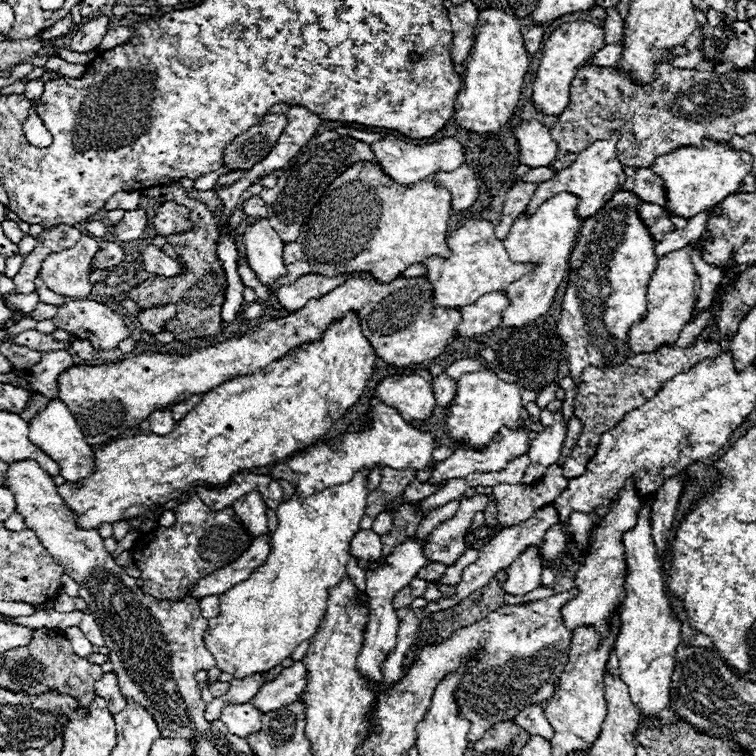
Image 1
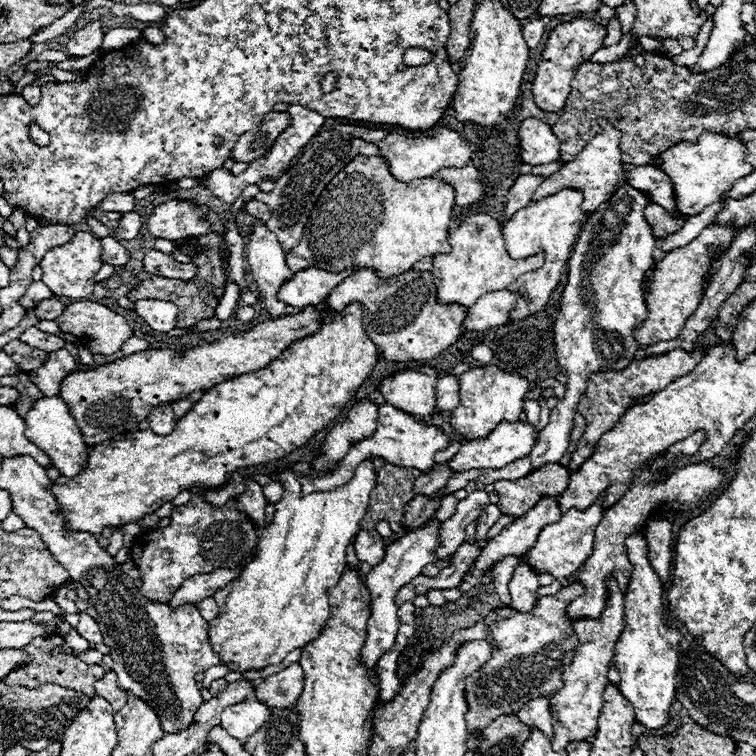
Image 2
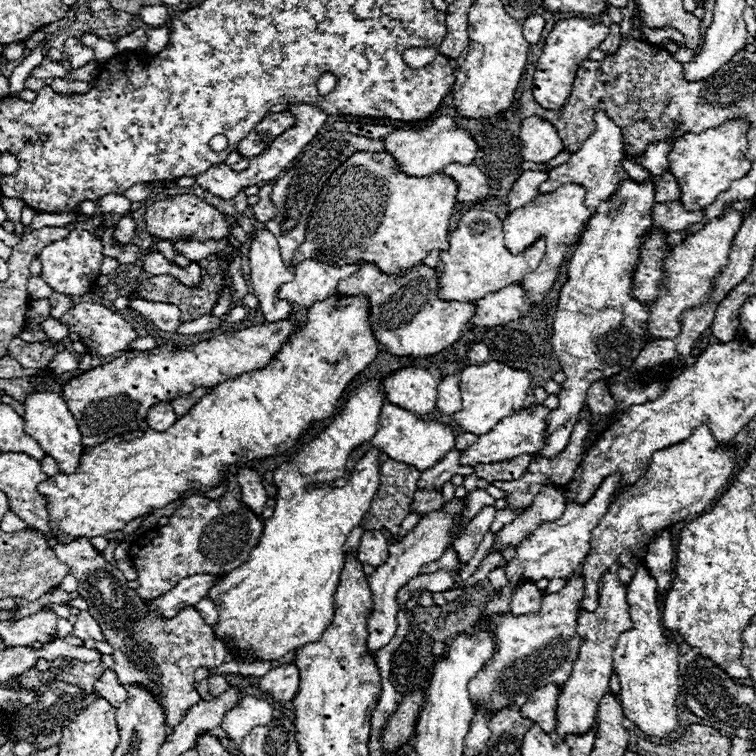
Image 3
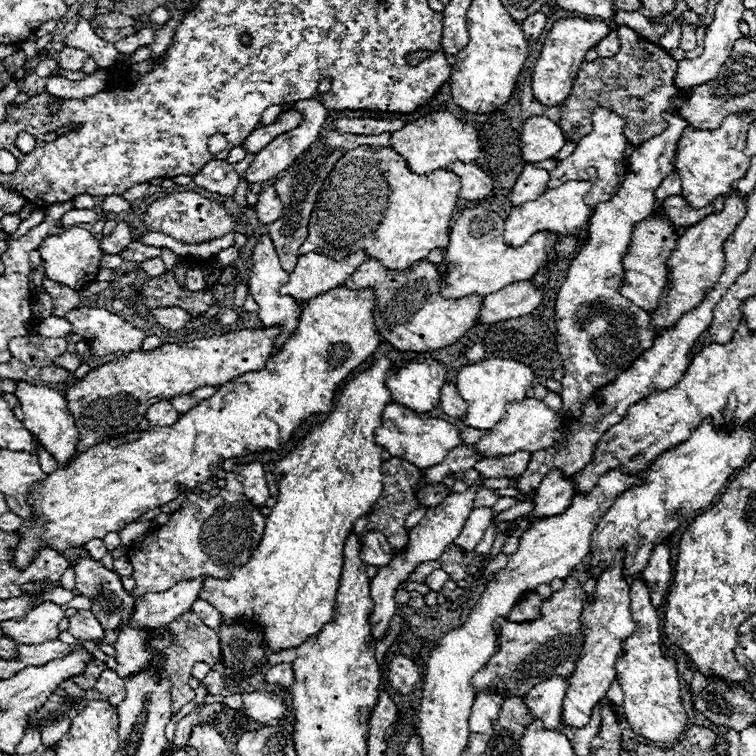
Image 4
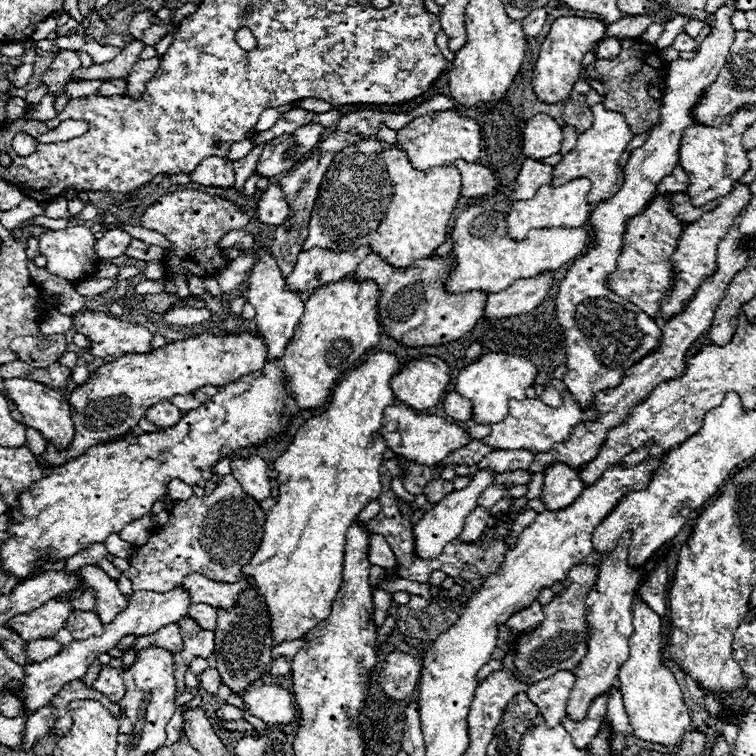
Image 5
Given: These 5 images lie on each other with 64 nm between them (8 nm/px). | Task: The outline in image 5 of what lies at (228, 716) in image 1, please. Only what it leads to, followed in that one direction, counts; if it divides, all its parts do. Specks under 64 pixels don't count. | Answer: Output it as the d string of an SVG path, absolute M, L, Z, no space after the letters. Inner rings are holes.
M262 684L242 694L242 698L250 714L266 724L292 724L298 718L294 698L282 684Z

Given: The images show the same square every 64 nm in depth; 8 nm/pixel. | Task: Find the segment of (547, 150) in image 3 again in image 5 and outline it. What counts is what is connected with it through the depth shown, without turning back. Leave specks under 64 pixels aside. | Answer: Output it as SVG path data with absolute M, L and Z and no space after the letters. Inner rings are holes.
M536 114L524 126L522 152L532 160L544 160L560 152L562 128L546 114Z

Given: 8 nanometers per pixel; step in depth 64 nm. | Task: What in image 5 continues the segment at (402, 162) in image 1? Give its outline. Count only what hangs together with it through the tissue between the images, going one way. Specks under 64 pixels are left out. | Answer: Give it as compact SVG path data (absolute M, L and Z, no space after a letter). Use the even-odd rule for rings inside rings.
M456 110L448 112L432 112L426 116L414 118L406 128L398 130L398 144L404 148L408 154L408 160L412 162L414 168L418 170L428 170L434 166L446 166L452 164L454 160L462 158L466 162L476 162L482 154L480 144L482 144L482 132L476 120L462 116Z

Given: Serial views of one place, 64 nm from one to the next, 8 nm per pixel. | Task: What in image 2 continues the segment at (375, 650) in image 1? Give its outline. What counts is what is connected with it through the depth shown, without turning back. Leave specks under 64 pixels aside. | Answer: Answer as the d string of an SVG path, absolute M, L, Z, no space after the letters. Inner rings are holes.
M430 518L424 526L408 532L404 538L392 542L386 548L386 556L382 560L382 564L374 566L372 572L368 572L364 576L364 582L372 594L372 614L368 620L368 636L366 636L366 644L362 648L362 662L368 664L370 668L376 668L378 658L390 650L394 646L394 638L398 632L398 606L396 606L396 592L408 584L412 578L420 576L422 568L426 564L434 564L436 558L436 548L440 544L440 524L436 518Z

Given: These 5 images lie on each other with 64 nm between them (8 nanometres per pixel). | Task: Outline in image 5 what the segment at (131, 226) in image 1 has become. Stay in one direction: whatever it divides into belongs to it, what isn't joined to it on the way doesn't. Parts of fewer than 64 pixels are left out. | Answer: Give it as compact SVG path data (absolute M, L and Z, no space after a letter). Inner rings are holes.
M108 230L104 232L102 238L96 240L96 254L100 260L112 260L118 258L126 252L128 244L130 244L130 234L124 230Z

